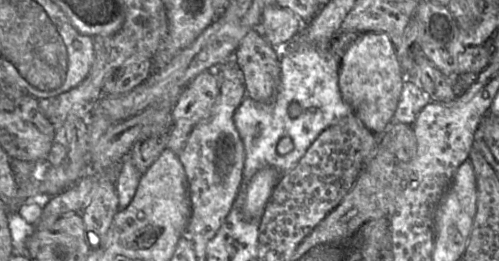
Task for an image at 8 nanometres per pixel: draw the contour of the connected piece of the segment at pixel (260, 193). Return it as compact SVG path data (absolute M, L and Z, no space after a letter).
M274 167L263 168L252 177L247 186L244 203L244 214L248 220L261 221L279 179L280 174Z

